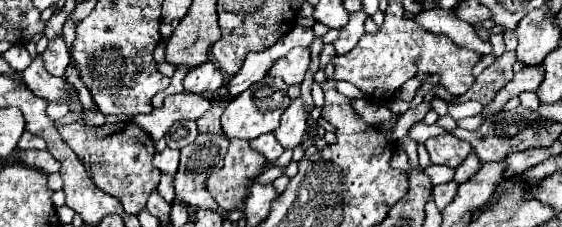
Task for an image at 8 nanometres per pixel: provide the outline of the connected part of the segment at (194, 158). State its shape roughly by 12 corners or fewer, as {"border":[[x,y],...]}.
{"border":[[197,135],[181,149],[177,201],[219,209],[205,179],[223,169],[229,139]]}

